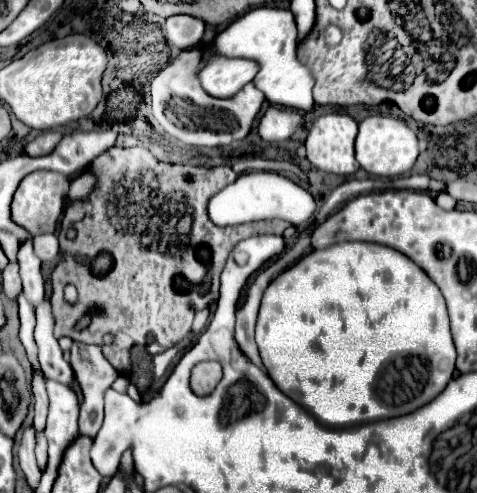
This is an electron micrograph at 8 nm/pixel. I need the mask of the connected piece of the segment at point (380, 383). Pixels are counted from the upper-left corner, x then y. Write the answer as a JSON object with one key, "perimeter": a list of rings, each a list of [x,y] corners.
{"perimeter":[[[340,242],[324,250],[312,250],[310,254],[300,258],[294,266],[290,266],[280,276],[276,276],[266,288],[262,298],[262,306],[256,322],[256,344],[262,362],[268,370],[268,376],[274,380],[274,384],[296,404],[308,408],[308,412],[314,414],[314,418],[324,426],[364,424],[364,422],[376,422],[376,420],[396,418],[414,412],[420,406],[434,400],[448,386],[456,370],[456,348],[452,342],[450,322],[448,322],[448,312],[442,292],[428,278],[428,274],[418,264],[414,264],[408,256],[392,250],[390,246],[372,244],[372,242]]]}

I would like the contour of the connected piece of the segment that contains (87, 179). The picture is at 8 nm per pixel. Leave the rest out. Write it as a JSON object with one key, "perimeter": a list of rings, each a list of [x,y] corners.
{"perimeter":[[[88,172],[80,174],[78,178],[74,178],[72,184],[70,184],[68,198],[70,200],[78,200],[80,196],[88,196],[88,192],[92,192],[92,180],[96,180],[96,178],[94,176],[88,176]]]}

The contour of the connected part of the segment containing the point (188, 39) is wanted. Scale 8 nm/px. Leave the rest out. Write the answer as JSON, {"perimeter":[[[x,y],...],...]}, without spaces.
{"perimeter":[[[170,16],[164,24],[164,36],[170,46],[188,48],[200,44],[204,34],[204,22],[190,16]]]}

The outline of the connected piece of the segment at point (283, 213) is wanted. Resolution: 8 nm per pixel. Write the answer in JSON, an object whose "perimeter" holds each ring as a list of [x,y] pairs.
{"perimeter":[[[248,172],[240,174],[236,182],[228,184],[208,200],[208,218],[216,226],[238,226],[256,220],[280,218],[294,226],[306,222],[316,210],[314,198],[298,184],[276,172]]]}

